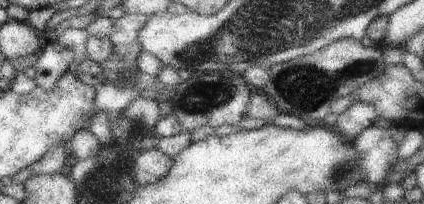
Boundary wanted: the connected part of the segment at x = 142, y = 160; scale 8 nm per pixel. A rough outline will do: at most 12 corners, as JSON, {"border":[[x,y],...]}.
{"border":[[157,147],[133,164],[133,179],[146,186],[163,179],[173,160]]}

